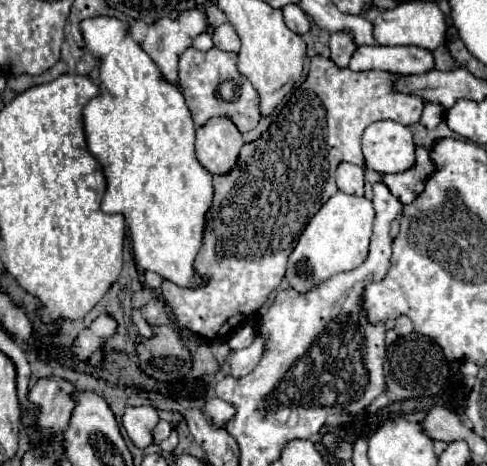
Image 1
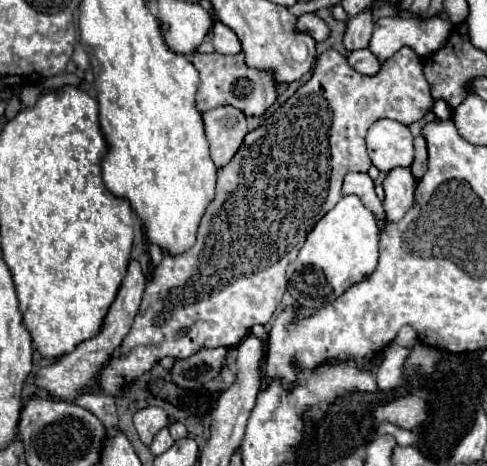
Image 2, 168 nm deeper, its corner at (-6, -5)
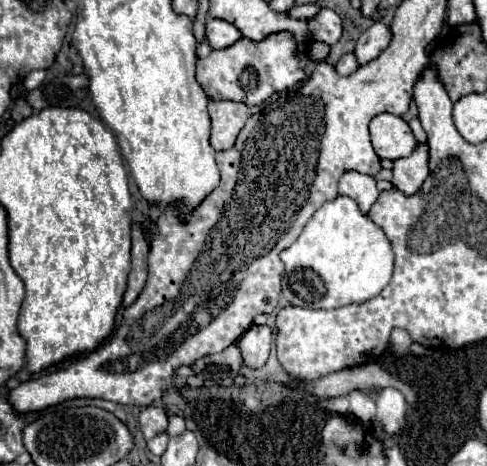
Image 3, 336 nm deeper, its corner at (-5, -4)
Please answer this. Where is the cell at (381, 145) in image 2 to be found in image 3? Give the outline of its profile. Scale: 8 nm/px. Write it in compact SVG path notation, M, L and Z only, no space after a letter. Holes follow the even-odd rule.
M381 113L369 123L371 143L379 159L401 159L409 157L417 147L417 141L409 129L409 125L391 113Z

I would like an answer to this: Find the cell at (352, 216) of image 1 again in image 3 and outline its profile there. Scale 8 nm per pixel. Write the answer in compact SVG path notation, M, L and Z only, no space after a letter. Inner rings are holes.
M339 195L323 203L305 225L299 239L281 253L285 263L283 297L297 307L337 309L375 297L393 275L391 241L351 197Z

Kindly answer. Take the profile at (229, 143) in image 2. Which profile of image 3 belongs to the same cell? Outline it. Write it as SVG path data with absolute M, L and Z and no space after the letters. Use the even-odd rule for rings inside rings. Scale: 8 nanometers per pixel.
M211 101L211 147L215 151L227 151L233 147L239 131L249 119L249 109L243 103L235 101Z

